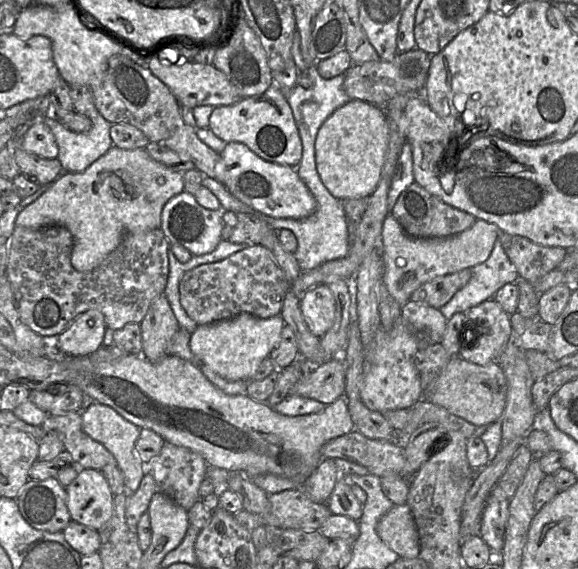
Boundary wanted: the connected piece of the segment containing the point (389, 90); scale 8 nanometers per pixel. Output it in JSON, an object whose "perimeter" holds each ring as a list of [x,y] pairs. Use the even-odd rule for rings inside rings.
{"perimeter":[[[415,47],[407,52],[398,52],[392,61],[378,60],[353,65],[345,73],[343,88],[350,100],[362,100],[385,107],[397,94],[409,91],[423,93],[430,64],[431,55]]]}

